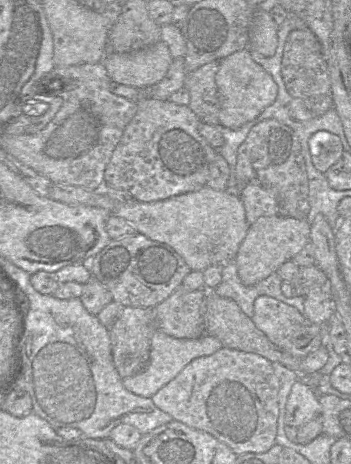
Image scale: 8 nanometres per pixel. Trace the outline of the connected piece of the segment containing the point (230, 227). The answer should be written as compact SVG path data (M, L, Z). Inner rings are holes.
M52 184L48 197L69 205L87 205L107 209L131 223L137 233L153 241L171 246L187 263L191 271L204 271L212 265L232 262L245 238L250 224L238 193L215 190L207 185L202 188L155 202L131 199L118 203L102 191L90 191L68 184Z

